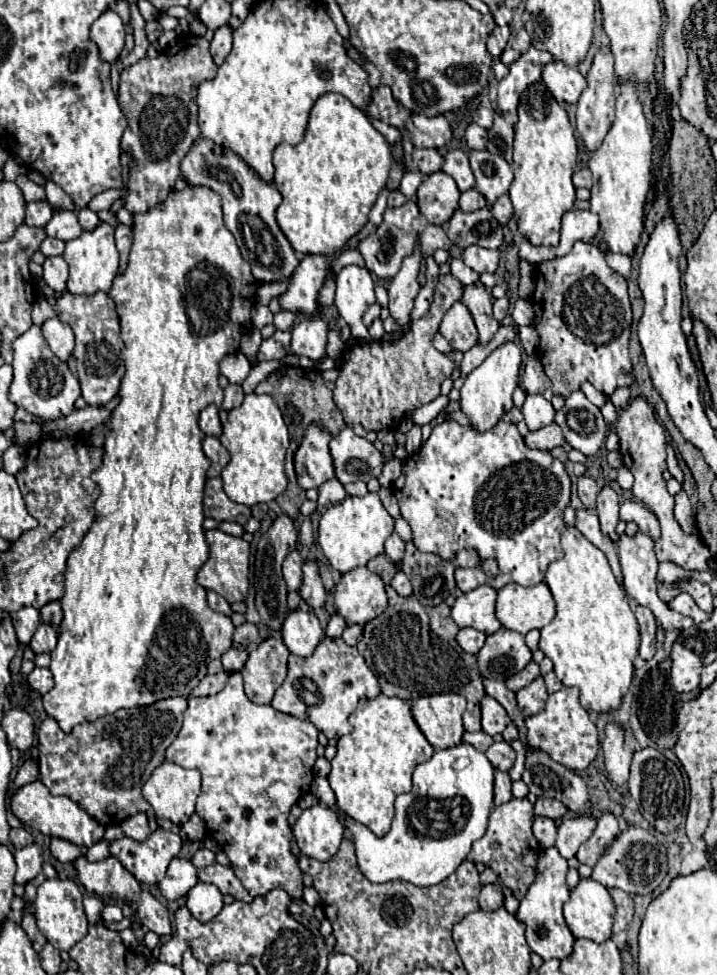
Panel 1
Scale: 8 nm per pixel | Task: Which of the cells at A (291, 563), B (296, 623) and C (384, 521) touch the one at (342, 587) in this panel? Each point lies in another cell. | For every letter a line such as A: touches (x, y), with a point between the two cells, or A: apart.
A: apart
B: apart
C: touches (354, 568)

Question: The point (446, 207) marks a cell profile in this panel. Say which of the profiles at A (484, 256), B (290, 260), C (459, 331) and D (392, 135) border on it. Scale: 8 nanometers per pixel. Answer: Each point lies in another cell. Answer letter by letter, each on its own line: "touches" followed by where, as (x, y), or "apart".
A: apart
B: apart
C: apart
D: apart

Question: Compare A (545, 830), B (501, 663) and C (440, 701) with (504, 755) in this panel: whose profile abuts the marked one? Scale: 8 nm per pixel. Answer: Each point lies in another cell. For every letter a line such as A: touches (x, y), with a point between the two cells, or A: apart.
A: apart
B: apart
C: apart

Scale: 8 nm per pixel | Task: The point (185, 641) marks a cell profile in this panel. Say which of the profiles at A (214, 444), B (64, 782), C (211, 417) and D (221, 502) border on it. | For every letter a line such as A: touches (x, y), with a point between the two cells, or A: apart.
A: touches (206, 456)
B: touches (110, 713)
C: touches (199, 416)
D: touches (203, 500)

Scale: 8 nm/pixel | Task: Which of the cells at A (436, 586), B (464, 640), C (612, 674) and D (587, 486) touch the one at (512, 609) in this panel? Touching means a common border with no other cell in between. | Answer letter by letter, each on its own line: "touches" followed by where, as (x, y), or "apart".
A: apart
B: apart
C: touches (554, 602)
D: apart

